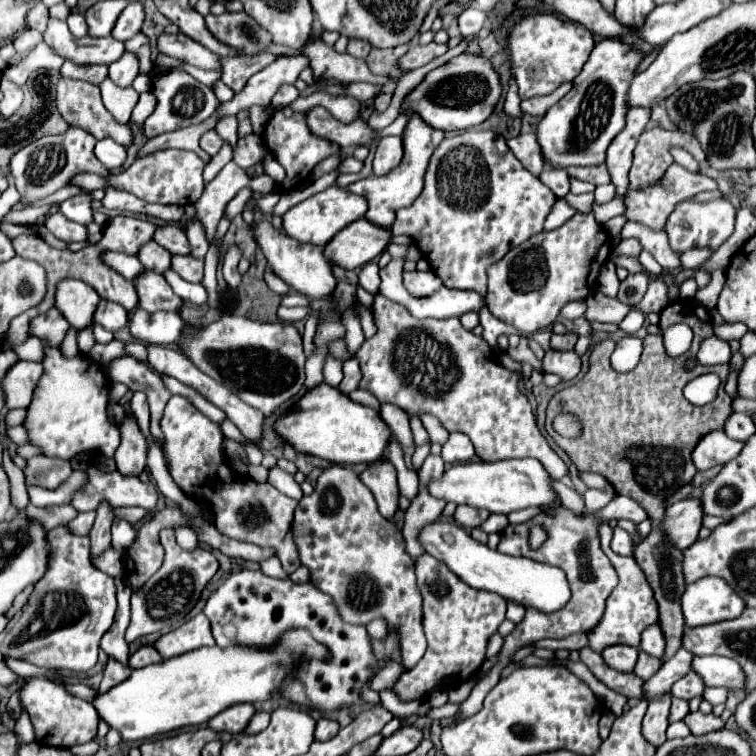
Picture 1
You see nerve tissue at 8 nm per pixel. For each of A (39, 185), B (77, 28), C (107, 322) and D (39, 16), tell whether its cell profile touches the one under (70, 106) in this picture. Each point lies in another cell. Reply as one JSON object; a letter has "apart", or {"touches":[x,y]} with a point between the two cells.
{"A":{"touches":[85,130]},"B":"apart","C":"apart","D":"apart"}

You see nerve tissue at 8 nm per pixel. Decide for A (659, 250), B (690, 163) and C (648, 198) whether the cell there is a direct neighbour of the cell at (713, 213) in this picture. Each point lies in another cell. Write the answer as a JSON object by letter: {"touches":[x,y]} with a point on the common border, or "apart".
{"A":{"touches":[669,243]},"B":"apart","C":{"touches":[673,209]}}

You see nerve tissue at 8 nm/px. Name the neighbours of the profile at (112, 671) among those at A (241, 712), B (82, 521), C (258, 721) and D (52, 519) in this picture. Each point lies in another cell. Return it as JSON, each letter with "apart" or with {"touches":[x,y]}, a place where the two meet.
{"A":"apart","B":"apart","C":"apart","D":"apart"}

